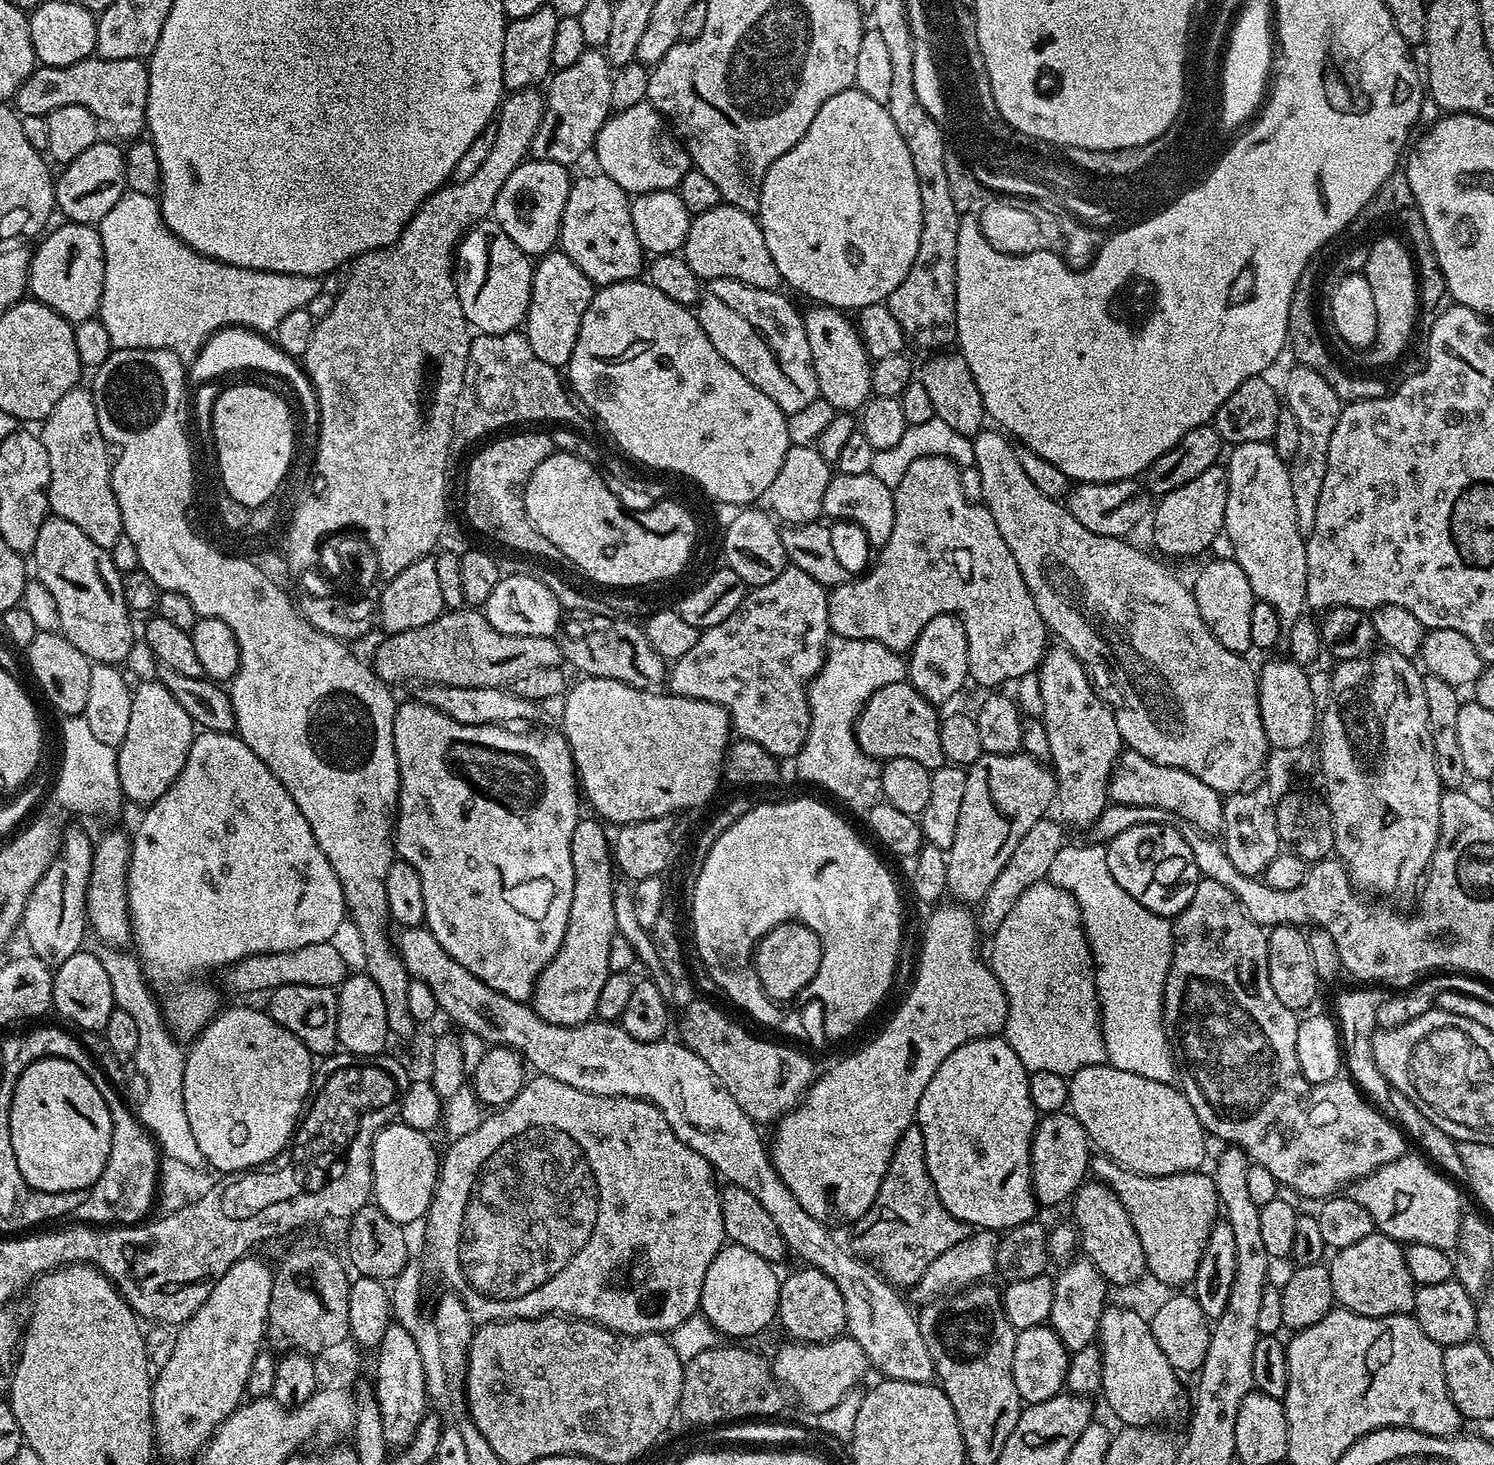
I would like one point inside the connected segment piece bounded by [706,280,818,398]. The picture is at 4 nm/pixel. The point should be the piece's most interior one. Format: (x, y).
(769, 309)

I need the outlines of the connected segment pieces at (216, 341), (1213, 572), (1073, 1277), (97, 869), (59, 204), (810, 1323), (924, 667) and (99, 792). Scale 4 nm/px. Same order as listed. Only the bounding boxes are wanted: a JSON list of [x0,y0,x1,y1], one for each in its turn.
[[190,328,320,430],[1191,559,1254,654],[1050,1258,1110,1353],[86,832,132,949],[54,142,127,226],[778,1266,847,1344],[906,614,969,706],[54,715,122,816]]

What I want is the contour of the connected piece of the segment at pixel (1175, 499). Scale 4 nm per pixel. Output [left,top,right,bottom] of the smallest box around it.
[1150,466,1228,558]

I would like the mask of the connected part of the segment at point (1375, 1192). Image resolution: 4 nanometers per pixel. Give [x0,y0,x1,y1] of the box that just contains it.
[1350,1154,1462,1249]

